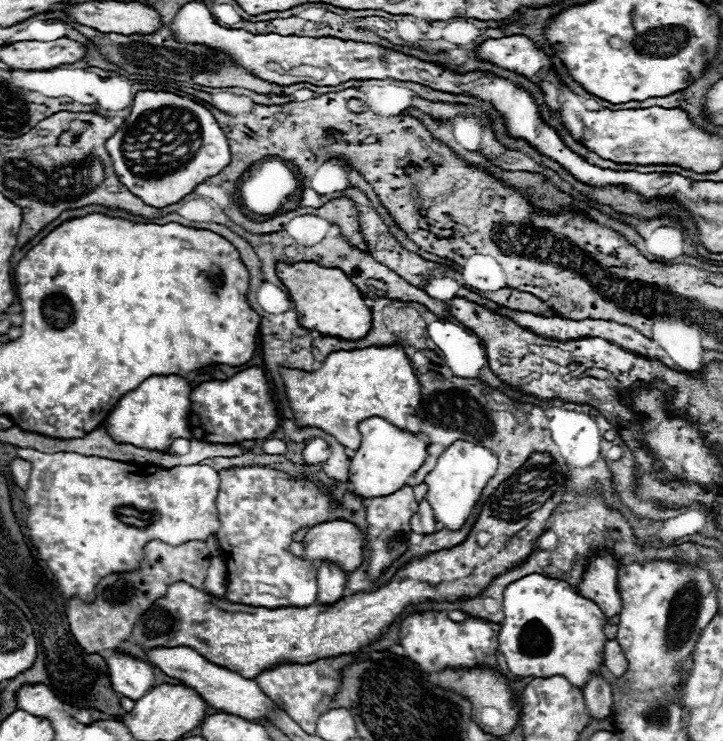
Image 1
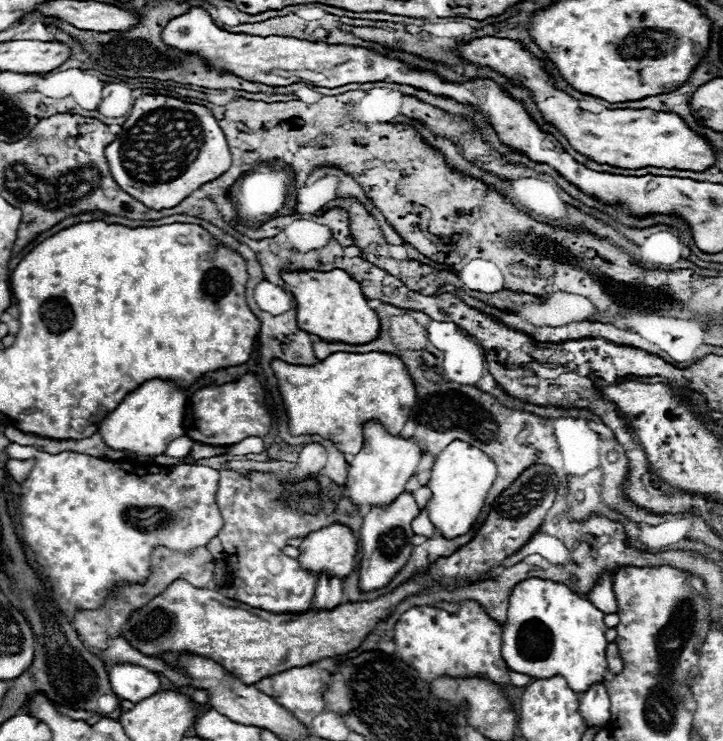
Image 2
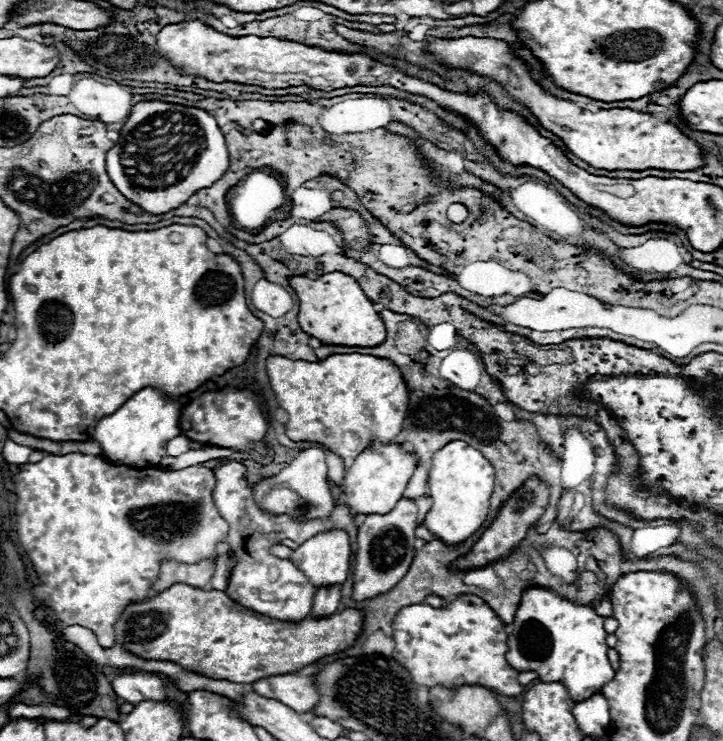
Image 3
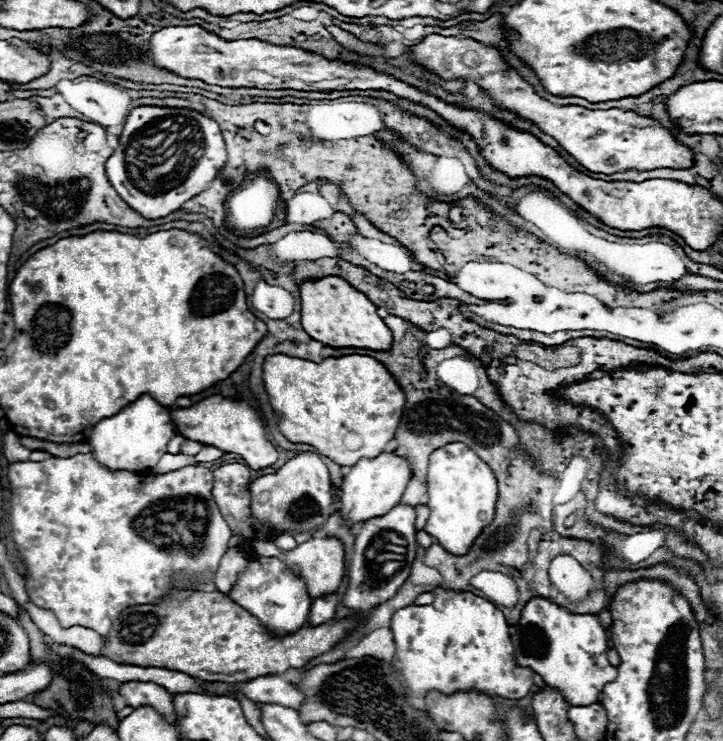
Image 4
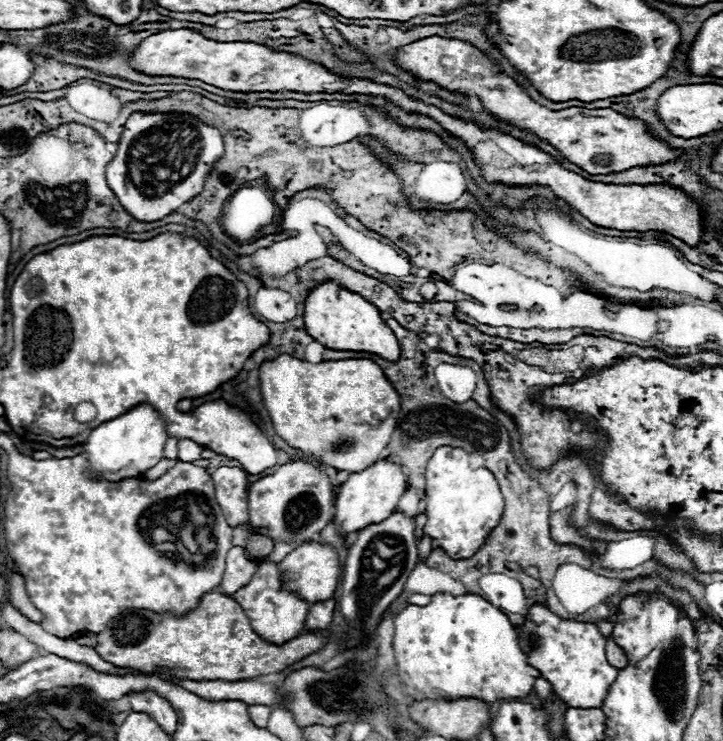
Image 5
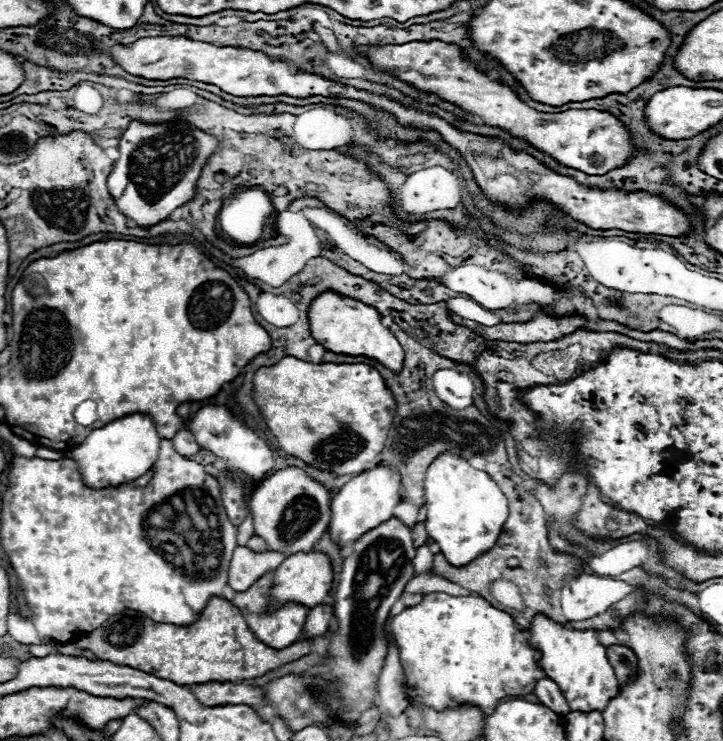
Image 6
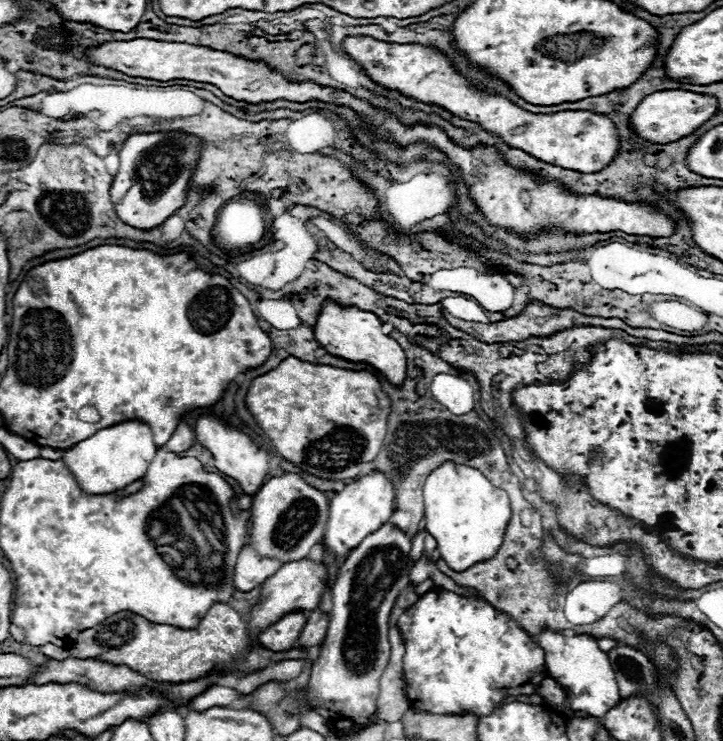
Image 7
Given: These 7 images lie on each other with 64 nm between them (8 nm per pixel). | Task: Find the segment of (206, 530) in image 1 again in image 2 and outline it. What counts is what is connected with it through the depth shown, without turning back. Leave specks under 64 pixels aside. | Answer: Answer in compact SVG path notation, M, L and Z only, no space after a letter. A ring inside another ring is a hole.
M40 452L28 478L20 484L20 514L22 514L22 540L36 554L36 562L42 566L48 582L52 584L50 594L56 600L60 612L74 622L78 610L96 610L104 604L112 590L120 584L144 584L152 572L150 558L156 546L166 546L176 552L190 552L206 546L224 526L220 510L216 506L218 470L198 464L184 464L172 468L156 468L154 464L132 464L132 462L106 462L76 452L48 454ZM136 510L162 512L164 520L158 526L146 528L134 524L130 518Z

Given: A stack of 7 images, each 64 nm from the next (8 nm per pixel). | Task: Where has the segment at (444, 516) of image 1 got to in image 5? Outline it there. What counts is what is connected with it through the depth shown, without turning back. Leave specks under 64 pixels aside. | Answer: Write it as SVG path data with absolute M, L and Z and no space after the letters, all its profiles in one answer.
M442 446L434 452L426 466L426 526L424 534L436 540L436 544L452 558L452 560L466 560L472 558L484 544L490 532L500 524L504 516L504 498L500 492L500 486L490 470L486 468L472 468L468 462L470 454L466 454L460 448Z

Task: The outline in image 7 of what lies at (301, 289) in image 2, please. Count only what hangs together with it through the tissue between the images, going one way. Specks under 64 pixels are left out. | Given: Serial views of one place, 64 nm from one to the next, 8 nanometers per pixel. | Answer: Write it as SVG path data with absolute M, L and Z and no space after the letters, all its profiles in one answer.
M324 302L322 312L318 316L314 336L328 354L336 358L344 358L350 362L368 364L378 370L392 386L402 386L406 380L406 354L398 346L398 342L386 334L382 334L382 322L372 312L362 312L358 308L342 308L334 302Z

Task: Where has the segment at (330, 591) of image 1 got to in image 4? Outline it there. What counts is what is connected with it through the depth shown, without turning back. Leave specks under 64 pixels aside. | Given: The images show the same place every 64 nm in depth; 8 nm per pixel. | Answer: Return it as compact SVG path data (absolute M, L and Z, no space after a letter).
M330 594L330 596L316 598L312 602L312 608L310 608L310 614L308 614L308 624L310 626L320 626L320 624L332 620L338 602L340 602L338 594Z

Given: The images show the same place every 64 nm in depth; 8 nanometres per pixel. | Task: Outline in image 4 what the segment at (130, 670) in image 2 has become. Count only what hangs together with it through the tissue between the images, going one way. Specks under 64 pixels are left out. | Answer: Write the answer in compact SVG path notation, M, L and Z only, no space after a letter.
M126 682L120 686L120 694L128 700L132 708L140 706L152 706L156 708L170 724L176 722L176 712L172 708L172 698L166 692L166 688L154 684L154 682Z

